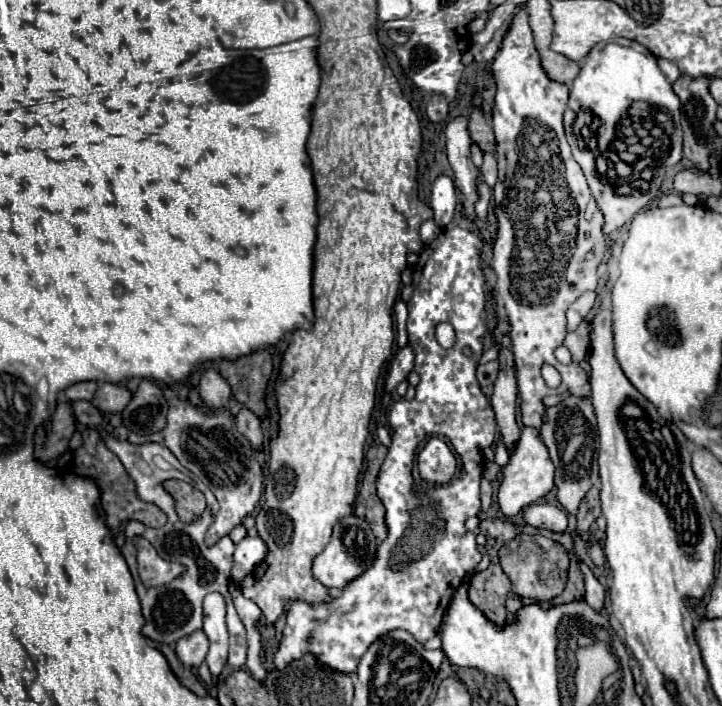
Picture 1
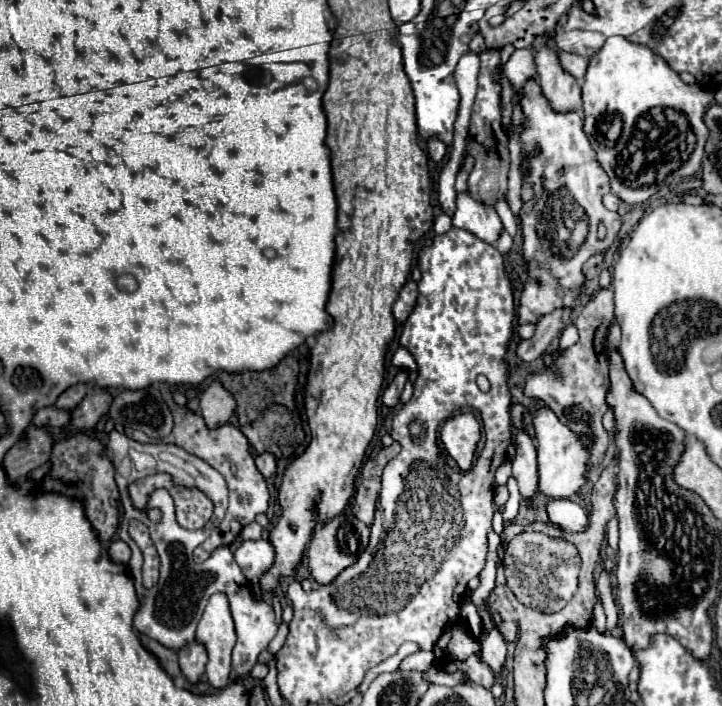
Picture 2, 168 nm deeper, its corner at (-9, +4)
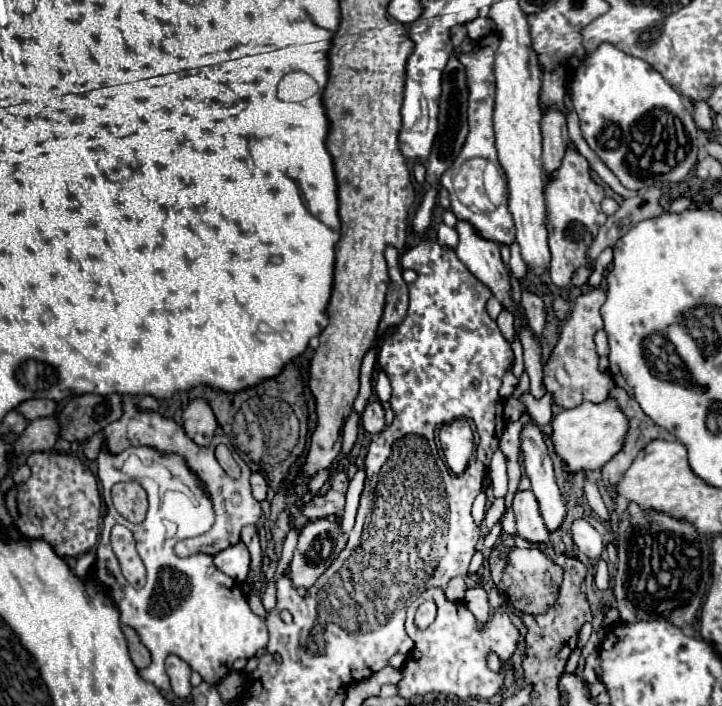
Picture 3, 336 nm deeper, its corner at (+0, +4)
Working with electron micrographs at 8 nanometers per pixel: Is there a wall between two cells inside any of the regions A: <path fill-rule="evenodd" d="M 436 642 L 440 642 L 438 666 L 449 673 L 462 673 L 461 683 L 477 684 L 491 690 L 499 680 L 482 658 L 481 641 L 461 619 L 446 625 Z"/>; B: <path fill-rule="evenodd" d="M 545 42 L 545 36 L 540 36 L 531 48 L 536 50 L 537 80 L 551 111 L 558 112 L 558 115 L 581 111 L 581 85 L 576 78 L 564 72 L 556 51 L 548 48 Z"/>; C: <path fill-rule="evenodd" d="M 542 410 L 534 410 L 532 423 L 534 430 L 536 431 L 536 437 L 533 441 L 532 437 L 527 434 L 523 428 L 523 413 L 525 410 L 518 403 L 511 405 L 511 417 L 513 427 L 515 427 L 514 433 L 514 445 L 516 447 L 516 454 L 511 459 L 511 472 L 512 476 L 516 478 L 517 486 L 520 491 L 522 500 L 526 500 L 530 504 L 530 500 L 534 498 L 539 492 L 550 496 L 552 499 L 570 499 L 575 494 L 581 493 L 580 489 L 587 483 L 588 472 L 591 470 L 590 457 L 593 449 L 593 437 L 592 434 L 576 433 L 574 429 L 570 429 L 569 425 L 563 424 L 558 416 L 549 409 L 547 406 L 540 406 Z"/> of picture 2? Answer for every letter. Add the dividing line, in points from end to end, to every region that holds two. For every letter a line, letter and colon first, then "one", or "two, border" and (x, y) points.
A: one
B: one
C: two, border (534, 440), (537, 466), (539, 491)

